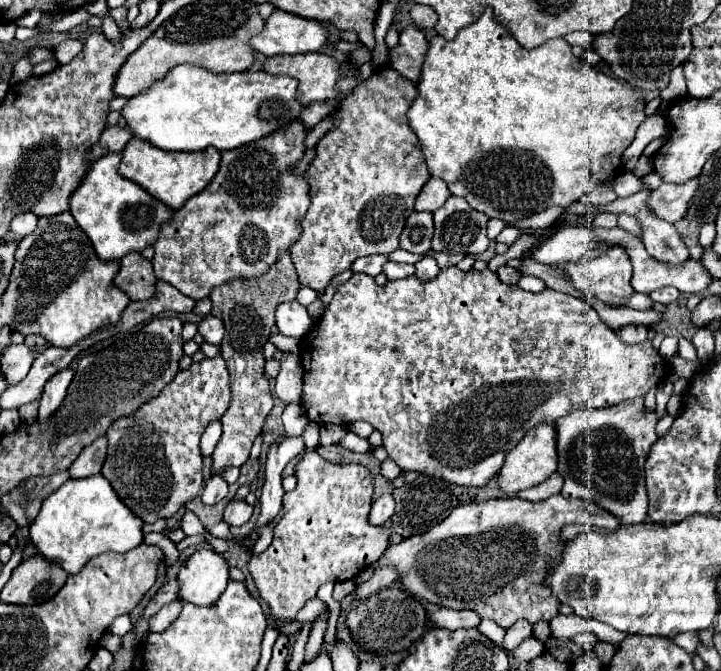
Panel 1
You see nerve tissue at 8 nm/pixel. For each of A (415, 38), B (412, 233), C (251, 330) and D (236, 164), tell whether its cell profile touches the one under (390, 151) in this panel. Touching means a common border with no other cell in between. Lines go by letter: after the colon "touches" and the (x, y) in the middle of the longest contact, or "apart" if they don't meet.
A: touches (401, 74)
B: touches (402, 229)
C: touches (294, 267)
D: touches (305, 213)

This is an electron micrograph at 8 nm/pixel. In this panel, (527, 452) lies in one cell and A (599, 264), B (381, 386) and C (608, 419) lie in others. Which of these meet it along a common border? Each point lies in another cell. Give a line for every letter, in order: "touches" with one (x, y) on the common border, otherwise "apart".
A: apart
B: touches (520, 440)
C: touches (556, 446)

